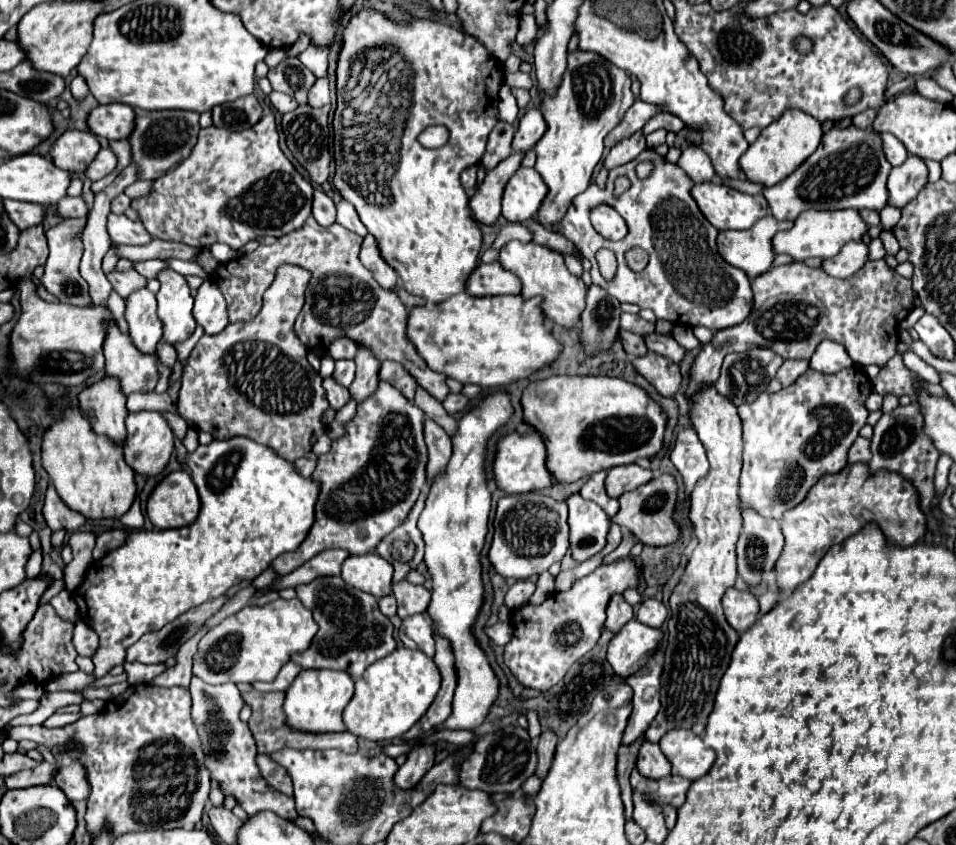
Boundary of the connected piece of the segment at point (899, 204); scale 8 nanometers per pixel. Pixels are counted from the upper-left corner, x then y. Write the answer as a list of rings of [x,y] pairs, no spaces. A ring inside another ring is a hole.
[[[910,155],[902,165],[892,167],[888,181],[888,205],[896,209],[904,209],[908,201],[918,195],[918,189],[928,181],[926,165],[920,157]]]

